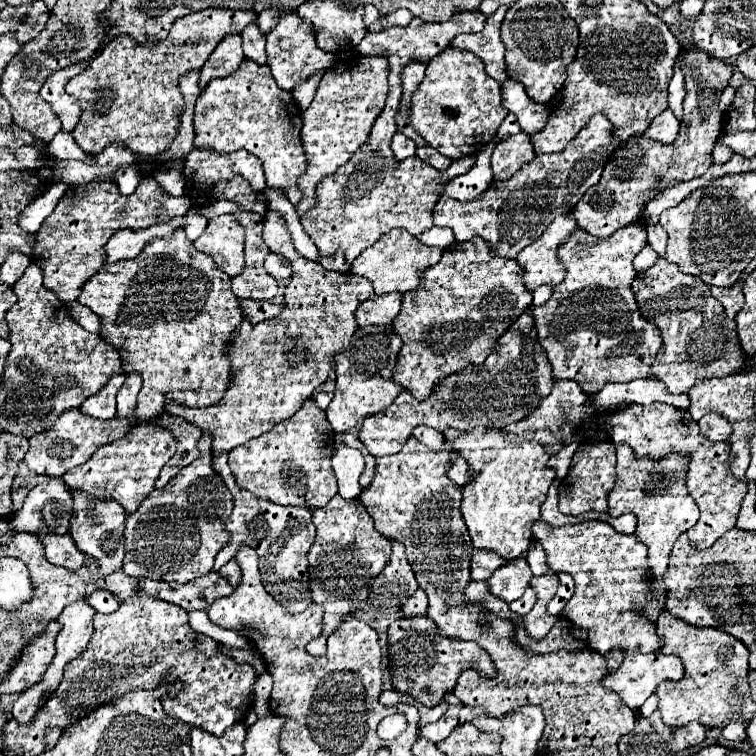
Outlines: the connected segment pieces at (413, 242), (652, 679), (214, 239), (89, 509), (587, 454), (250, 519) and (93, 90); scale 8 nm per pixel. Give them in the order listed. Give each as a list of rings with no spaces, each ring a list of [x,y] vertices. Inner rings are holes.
[[[393,229],[391,233],[387,233],[385,237],[381,237],[375,245],[367,247],[351,265],[351,273],[365,277],[371,281],[373,291],[377,295],[381,293],[389,293],[389,291],[411,291],[419,285],[419,277],[421,271],[435,265],[441,257],[443,249],[431,249],[427,245],[423,245],[415,235],[407,233],[405,229]]]
[[[653,651],[653,653],[647,653],[647,655],[635,655],[635,657],[625,657],[623,663],[619,665],[617,671],[609,671],[605,677],[603,677],[603,685],[607,689],[613,689],[621,701],[629,707],[629,709],[639,709],[647,697],[655,691],[655,687],[659,685],[659,681],[665,681],[665,679],[679,679],[683,677],[683,665],[679,661],[677,655],[663,655],[659,651]]]
[[[227,213],[211,219],[205,233],[193,245],[197,251],[211,255],[223,273],[235,277],[243,269],[243,239],[243,227]]]
[[[73,491],[73,515],[69,535],[77,547],[99,561],[99,577],[107,577],[121,569],[125,557],[125,511],[115,501],[91,501],[83,493]]]
[[[595,445],[595,449],[577,449],[575,469],[569,469],[559,487],[559,511],[565,515],[581,515],[587,511],[607,511],[607,493],[615,481],[615,445]]]
[[[227,455],[213,459],[213,469],[223,477],[229,491],[233,493],[235,509],[227,519],[227,531],[231,533],[229,542],[217,555],[213,570],[219,569],[234,558],[241,545],[251,545],[259,555],[259,569],[265,591],[275,597],[275,601],[289,613],[299,613],[311,603],[309,595],[309,573],[307,573],[307,551],[315,541],[315,527],[311,523],[311,511],[303,507],[283,507],[263,499],[253,497],[247,489],[241,489],[231,475],[227,465]]]
[[[203,9],[175,19],[169,35],[161,41],[135,43],[129,35],[107,41],[89,61],[85,73],[75,75],[65,85],[65,91],[79,99],[83,111],[79,125],[73,129],[77,145],[85,153],[99,153],[109,143],[121,143],[153,157],[167,149],[179,127],[177,111],[183,103],[177,79],[191,69],[201,69],[225,35],[241,33],[255,19],[257,15],[251,11]]]

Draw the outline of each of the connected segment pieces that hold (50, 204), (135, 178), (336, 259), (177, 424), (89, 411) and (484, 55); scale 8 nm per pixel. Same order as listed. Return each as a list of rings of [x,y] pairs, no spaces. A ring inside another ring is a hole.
[[[53,183],[49,189],[37,197],[33,203],[29,203],[21,213],[19,213],[19,227],[25,231],[39,231],[43,221],[53,213],[57,201],[61,195],[67,191],[65,183]]]
[[[121,169],[121,171],[115,175],[115,183],[119,185],[119,189],[121,189],[123,195],[135,193],[139,181],[141,181],[141,177],[139,177],[139,173],[137,173],[135,169]]]
[[[335,253],[335,255],[331,255],[331,257],[321,257],[319,263],[321,263],[325,269],[331,269],[331,271],[339,271],[339,273],[347,273],[347,271],[349,271],[349,265],[345,263],[343,253]]]
[[[163,413],[157,421],[159,421],[163,427],[173,429],[173,433],[175,433],[175,437],[177,437],[177,453],[169,459],[169,465],[185,467],[185,465],[193,463],[193,461],[199,457],[197,441],[201,439],[201,431],[199,431],[195,425],[187,423],[185,419],[173,417],[173,415],[167,415],[167,413]]]
[[[115,375],[107,381],[107,385],[97,391],[95,395],[89,395],[83,403],[81,403],[81,411],[85,415],[93,415],[97,419],[113,419],[115,417],[115,393],[119,391],[119,387],[123,385],[125,375]]]
[[[499,7],[491,17],[487,17],[485,27],[481,33],[471,33],[471,35],[459,35],[451,41],[453,47],[459,49],[467,49],[473,55],[481,57],[485,63],[485,71],[489,77],[493,77],[495,81],[503,81],[507,79],[505,73],[505,45],[499,39],[499,25],[505,17],[505,11],[509,7]]]

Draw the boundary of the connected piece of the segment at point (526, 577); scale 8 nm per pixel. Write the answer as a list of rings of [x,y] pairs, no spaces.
[[[517,557],[513,561],[507,561],[505,565],[501,565],[501,569],[495,569],[495,573],[487,579],[487,585],[489,585],[491,593],[495,593],[497,597],[511,603],[525,593],[531,577],[533,577],[533,573],[531,573],[529,563],[523,557]]]

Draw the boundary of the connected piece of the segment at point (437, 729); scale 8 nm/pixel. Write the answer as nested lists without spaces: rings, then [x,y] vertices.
[[[447,693],[445,699],[447,699],[447,703],[449,703],[445,715],[443,715],[439,721],[429,723],[429,725],[425,725],[425,727],[421,729],[421,737],[429,739],[429,741],[433,741],[433,743],[439,743],[439,741],[443,741],[445,737],[449,737],[449,733],[457,727],[459,709],[463,707],[463,703],[461,703],[453,693]]]

